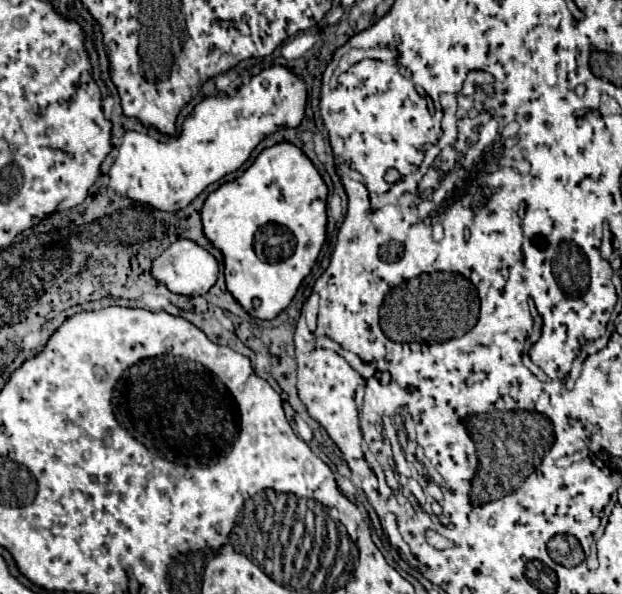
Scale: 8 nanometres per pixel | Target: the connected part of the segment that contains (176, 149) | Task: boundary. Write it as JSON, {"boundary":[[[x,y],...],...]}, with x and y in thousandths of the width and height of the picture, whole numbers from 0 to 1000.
{"boundary":[[[437,111],[421,118],[418,125],[405,128],[399,141],[389,141],[376,158],[344,158],[328,162],[325,172],[318,172],[293,205],[293,219],[286,232],[273,239],[257,239],[251,232],[241,232],[238,226],[206,219],[199,226],[199,236],[190,249],[190,263],[174,290],[177,316],[196,330],[209,333],[228,343],[241,343],[244,350],[264,354],[264,357],[286,357],[299,350],[325,320],[331,320],[338,310],[350,306],[357,296],[379,290],[405,259],[405,253],[418,242],[418,236],[447,215],[457,212],[479,212],[489,199],[489,178],[492,178],[492,148],[489,141],[457,111]]]}

